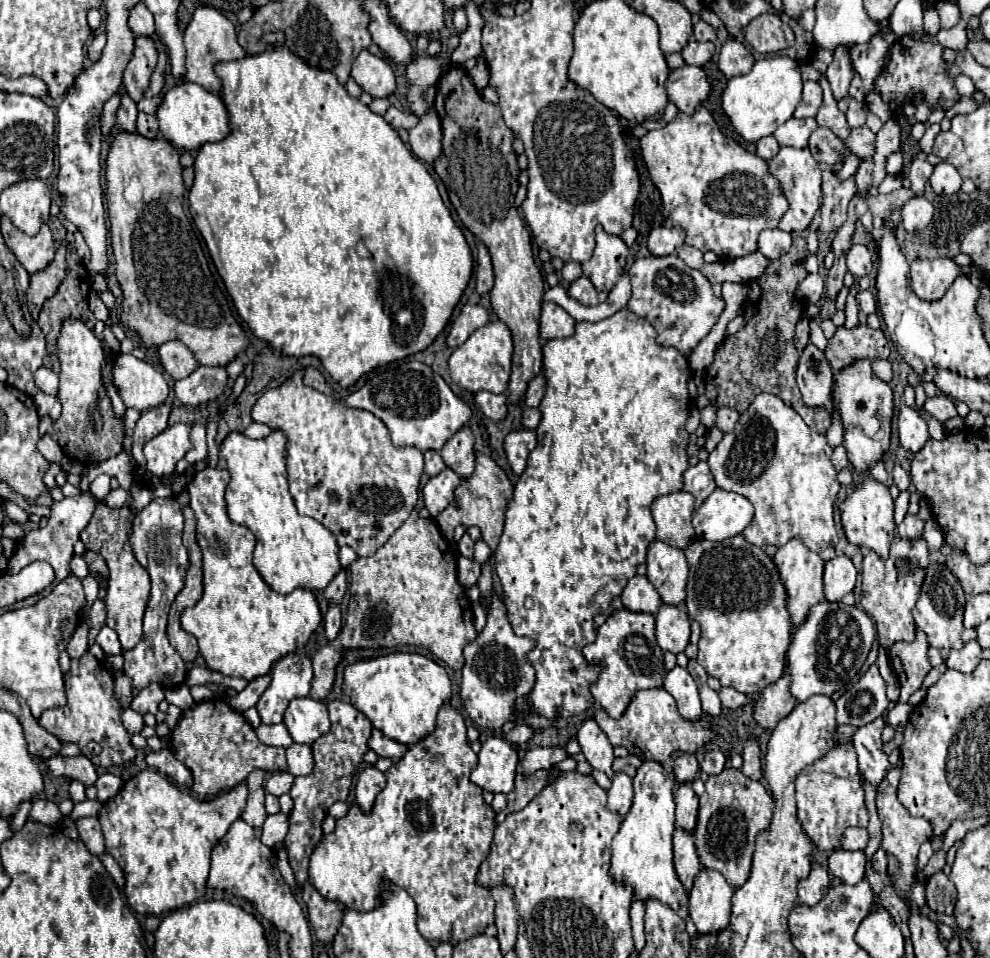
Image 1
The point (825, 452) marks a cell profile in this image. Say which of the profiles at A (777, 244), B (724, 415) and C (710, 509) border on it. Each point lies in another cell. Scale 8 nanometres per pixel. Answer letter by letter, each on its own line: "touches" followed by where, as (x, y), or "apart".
A: apart
B: touches (734, 426)
C: touches (745, 498)

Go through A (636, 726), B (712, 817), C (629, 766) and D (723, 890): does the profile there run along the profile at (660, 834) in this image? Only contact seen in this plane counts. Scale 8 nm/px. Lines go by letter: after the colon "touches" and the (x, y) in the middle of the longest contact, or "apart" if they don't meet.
A: touches (654, 761)
B: apart
C: touches (638, 768)
D: touches (688, 903)

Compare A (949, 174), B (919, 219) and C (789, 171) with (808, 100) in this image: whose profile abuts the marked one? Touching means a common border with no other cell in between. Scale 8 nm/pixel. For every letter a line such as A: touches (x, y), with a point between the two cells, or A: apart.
A: apart
B: apart
C: apart

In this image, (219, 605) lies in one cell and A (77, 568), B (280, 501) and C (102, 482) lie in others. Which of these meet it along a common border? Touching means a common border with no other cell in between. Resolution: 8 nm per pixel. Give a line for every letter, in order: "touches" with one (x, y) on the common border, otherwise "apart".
A: apart
B: touches (255, 543)
C: apart

